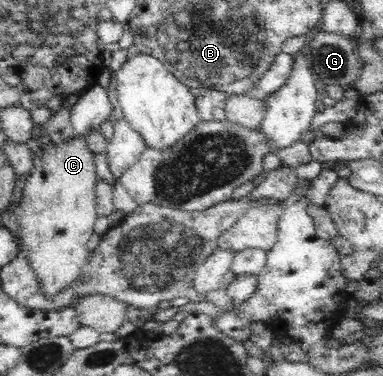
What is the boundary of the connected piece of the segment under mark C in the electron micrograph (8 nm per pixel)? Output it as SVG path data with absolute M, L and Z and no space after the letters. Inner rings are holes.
M54 135L52 141L44 140L41 147L41 167L35 166L33 173L26 178L18 223L24 253L37 275L41 295L51 299L77 282L87 261L87 242L94 233L93 226L98 218L98 178L95 153L89 150L84 138L74 136L63 141Z

